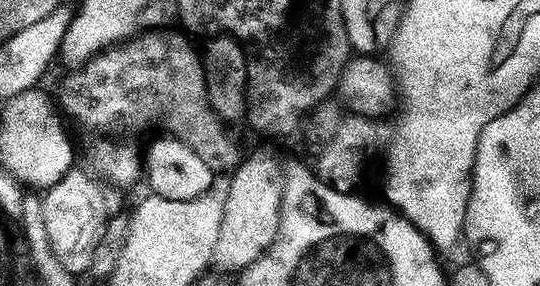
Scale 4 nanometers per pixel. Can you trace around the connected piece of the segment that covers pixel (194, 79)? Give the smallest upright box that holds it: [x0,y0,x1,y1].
[63,31,245,189]

